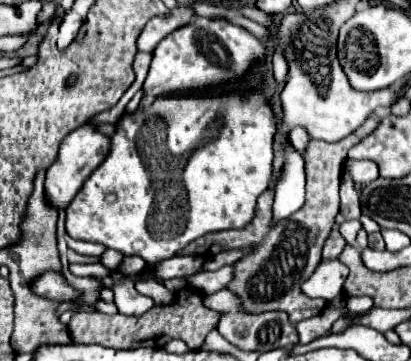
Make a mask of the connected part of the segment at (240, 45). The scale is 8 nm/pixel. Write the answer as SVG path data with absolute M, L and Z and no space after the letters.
M204 17L192 19L188 25L170 33L154 49L150 73L142 85L144 97L140 109L148 109L158 97L182 93L182 91L202 91L218 85L242 83L246 75L258 67L266 65L264 45L246 29L236 27L228 21L212 21Z

